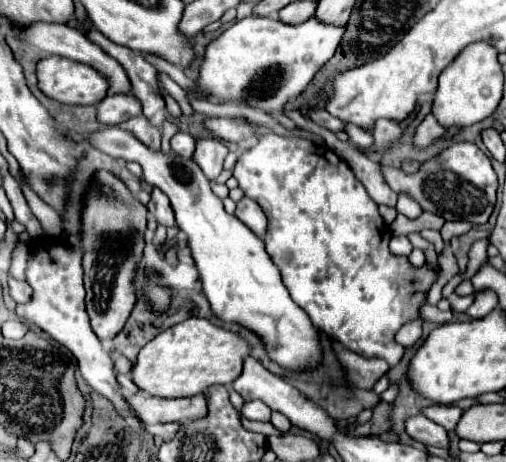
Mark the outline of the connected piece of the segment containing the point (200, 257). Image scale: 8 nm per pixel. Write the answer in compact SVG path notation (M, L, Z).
M119 126L89 132L85 134L85 140L115 160L137 162L143 168L143 180L167 194L177 226L189 236L189 248L193 252L205 296L213 312L223 322L237 322L253 330L263 340L269 356L287 370L313 368L321 360L317 330L309 316L291 300L279 276L279 268L275 268L265 252L265 242L239 218L225 212L223 202L211 190L211 180L207 180L193 160L175 152L151 150Z

